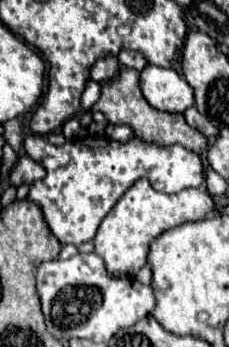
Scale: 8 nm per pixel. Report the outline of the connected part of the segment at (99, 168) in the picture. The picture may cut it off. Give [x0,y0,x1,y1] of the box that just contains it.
[25,135,205,245]

